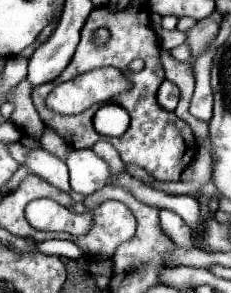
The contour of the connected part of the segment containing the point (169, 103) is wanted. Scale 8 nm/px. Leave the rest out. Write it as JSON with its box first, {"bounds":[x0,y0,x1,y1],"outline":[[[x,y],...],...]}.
{"bounds":[158,81,180,111],"outline":[[[164,81],[160,85],[160,89],[158,89],[160,107],[164,107],[166,111],[174,111],[176,105],[178,105],[178,97],[180,97],[180,91],[172,81]]]}

